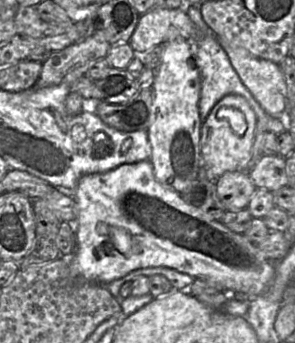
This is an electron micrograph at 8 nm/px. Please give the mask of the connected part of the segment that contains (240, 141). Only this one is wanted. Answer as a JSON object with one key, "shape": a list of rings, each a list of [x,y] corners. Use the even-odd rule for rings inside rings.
{"shape":[[[230,94],[216,103],[201,127],[201,166],[208,172],[208,179],[216,180],[229,171],[248,171],[248,167],[251,166],[251,152],[256,128],[256,114],[244,97]]]}

